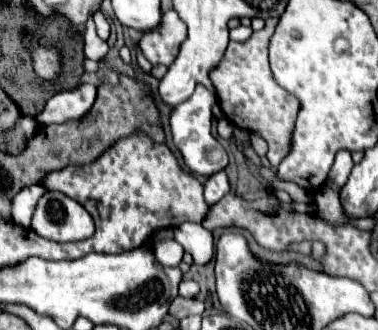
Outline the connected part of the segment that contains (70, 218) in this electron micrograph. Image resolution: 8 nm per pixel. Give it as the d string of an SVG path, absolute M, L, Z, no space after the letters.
M49 191L37 203L31 229L53 241L81 241L95 233L95 221L75 199Z

